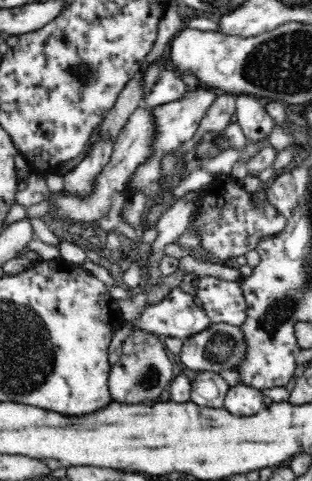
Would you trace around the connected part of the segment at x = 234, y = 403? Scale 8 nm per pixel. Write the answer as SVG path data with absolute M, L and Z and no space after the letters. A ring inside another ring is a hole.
M246 385L230 386L226 394L224 407L230 414L238 417L249 417L260 412L264 406L262 391Z

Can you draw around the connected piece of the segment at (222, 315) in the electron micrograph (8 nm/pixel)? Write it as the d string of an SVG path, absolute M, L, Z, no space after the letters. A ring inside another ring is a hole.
M204 276L200 278L197 295L214 324L241 325L246 320L246 301L238 282Z

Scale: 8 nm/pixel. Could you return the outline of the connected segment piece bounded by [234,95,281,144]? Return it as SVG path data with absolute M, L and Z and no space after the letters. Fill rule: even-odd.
M238 95L236 97L235 121L240 125L246 140L256 144L266 141L269 134L280 124L266 112L256 97Z

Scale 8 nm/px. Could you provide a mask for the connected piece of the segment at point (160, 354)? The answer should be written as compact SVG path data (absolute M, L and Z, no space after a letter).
M134 329L126 340L122 356L111 366L108 378L110 399L126 404L142 404L146 400L157 401L166 386L174 378L174 364L168 359L166 348L161 339Z

